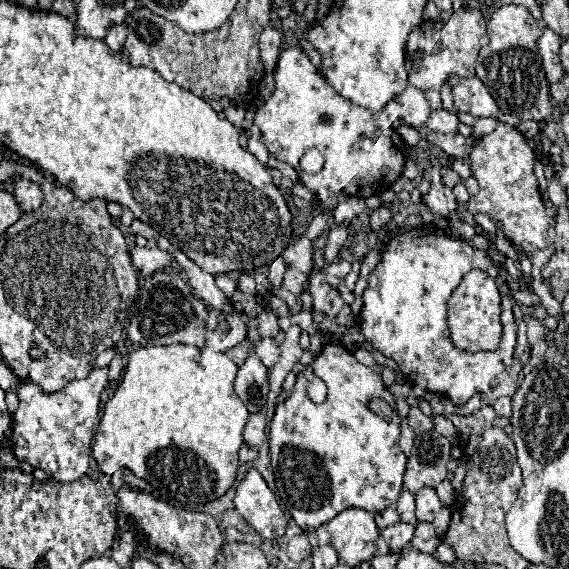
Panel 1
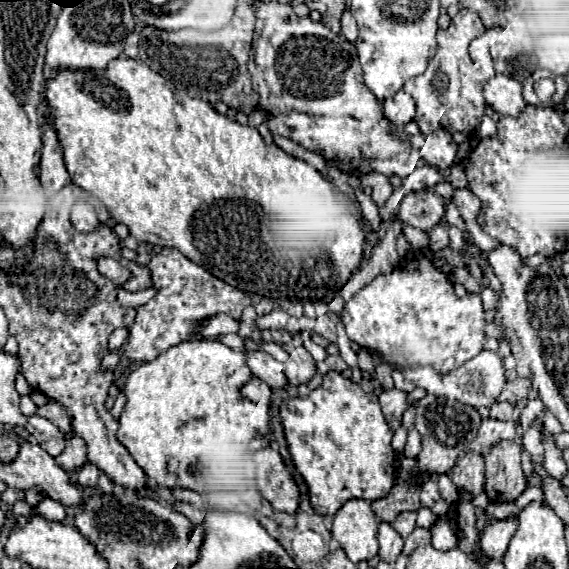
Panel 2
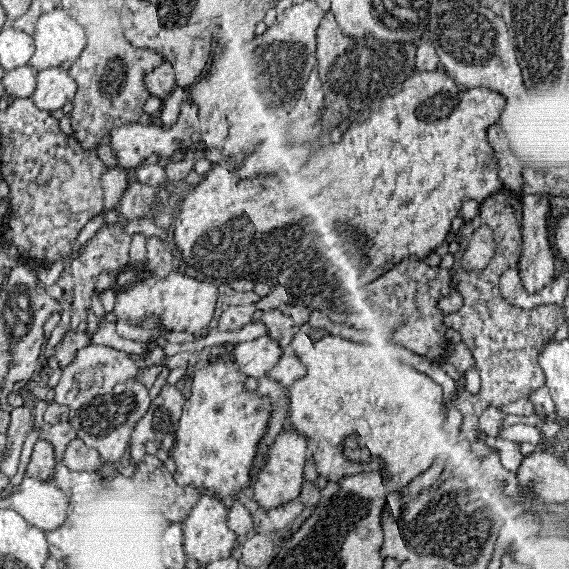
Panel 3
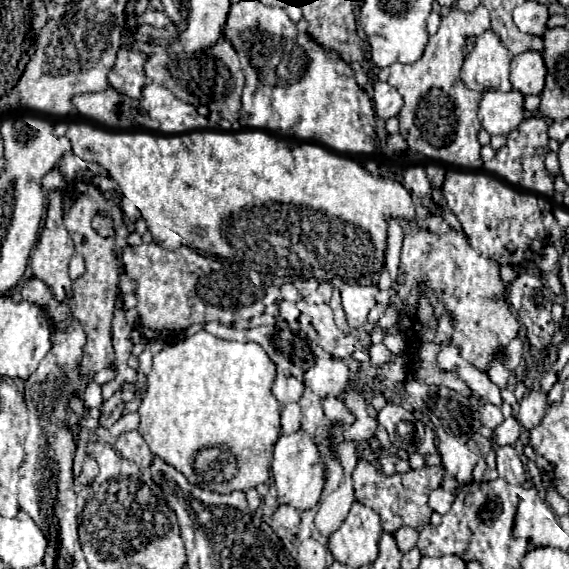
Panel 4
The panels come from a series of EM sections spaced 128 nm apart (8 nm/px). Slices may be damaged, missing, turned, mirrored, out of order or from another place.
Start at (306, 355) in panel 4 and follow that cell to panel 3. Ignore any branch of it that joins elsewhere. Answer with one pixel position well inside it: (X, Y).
(282, 327)

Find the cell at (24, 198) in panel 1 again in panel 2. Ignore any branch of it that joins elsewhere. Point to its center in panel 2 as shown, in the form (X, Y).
(55, 176)

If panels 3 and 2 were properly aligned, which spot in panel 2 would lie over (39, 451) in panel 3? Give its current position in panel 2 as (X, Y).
(512, 458)

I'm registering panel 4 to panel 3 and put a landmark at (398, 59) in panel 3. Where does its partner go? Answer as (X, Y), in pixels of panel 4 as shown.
(156, 64)

